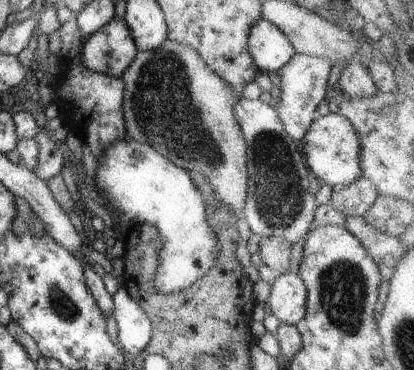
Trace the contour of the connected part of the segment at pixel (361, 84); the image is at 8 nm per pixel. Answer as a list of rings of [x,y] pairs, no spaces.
[[[357,61],[341,66],[338,80],[339,88],[351,97],[371,98],[379,91],[379,86],[373,82],[367,66]]]

